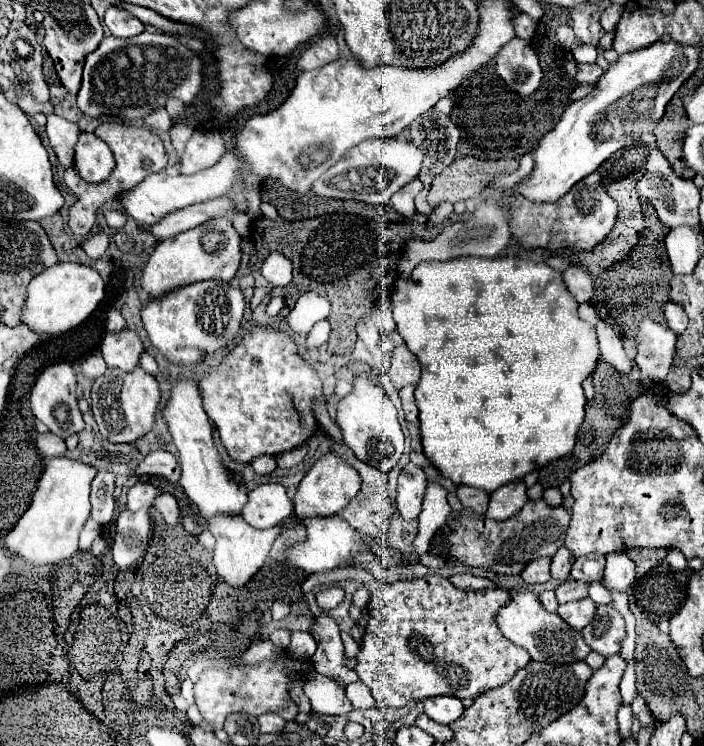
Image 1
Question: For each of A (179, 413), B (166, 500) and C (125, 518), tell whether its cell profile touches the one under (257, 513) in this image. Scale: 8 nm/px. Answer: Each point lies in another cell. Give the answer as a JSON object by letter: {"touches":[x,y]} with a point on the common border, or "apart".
{"A":{"touches":[245,504]},"B":"apart","C":"apart"}

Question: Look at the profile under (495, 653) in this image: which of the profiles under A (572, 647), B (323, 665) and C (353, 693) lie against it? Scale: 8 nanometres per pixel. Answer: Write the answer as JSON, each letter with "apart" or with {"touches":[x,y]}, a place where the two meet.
{"A":{"touches":[505,635]},"B":{"touches":[356,673]},"C":{"touches":[369,690]}}

